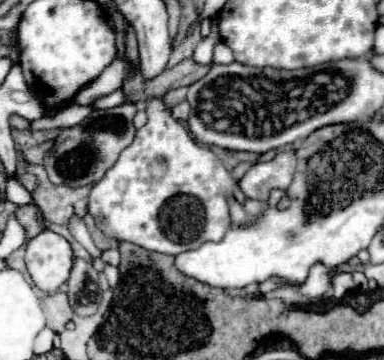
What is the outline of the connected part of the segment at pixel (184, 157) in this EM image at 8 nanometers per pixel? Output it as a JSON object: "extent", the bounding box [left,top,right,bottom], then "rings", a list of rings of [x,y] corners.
{"extent":[87,99,235,255],"rings":[[[147,99],[145,111],[149,117],[147,123],[137,129],[133,143],[121,153],[113,169],[109,169],[109,175],[91,189],[87,213],[95,219],[97,229],[107,237],[129,241],[155,253],[177,255],[199,247],[205,241],[219,241],[225,235],[225,227],[231,227],[227,197],[233,195],[235,181],[215,153],[209,147],[201,147],[173,117],[171,107],[167,107],[163,99]]]}

